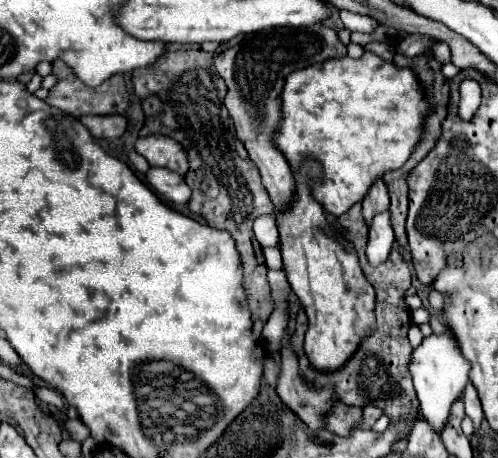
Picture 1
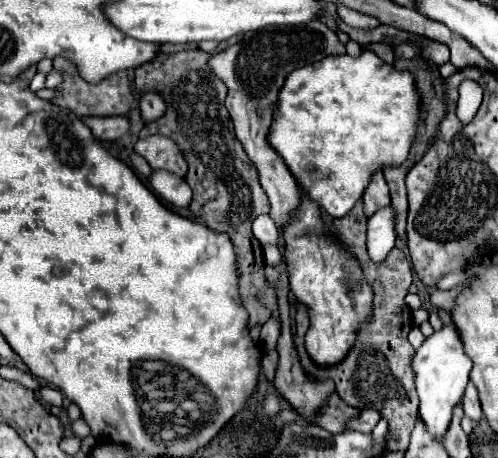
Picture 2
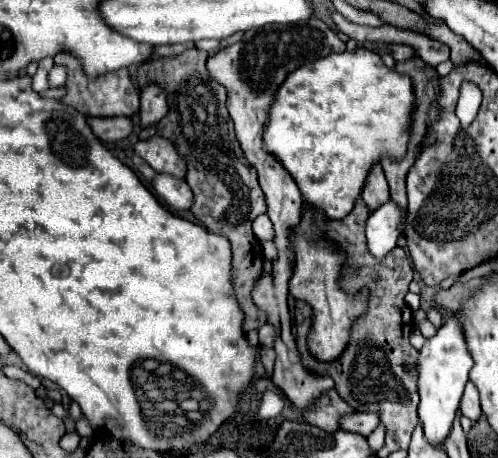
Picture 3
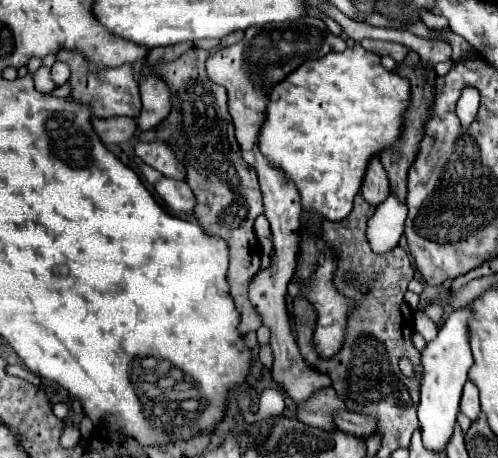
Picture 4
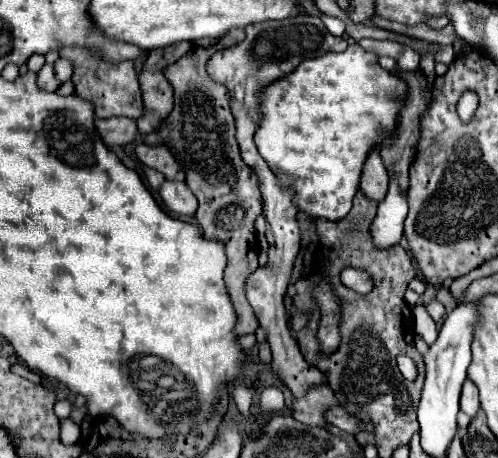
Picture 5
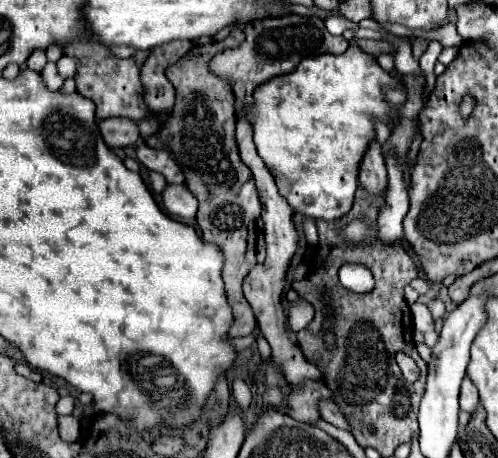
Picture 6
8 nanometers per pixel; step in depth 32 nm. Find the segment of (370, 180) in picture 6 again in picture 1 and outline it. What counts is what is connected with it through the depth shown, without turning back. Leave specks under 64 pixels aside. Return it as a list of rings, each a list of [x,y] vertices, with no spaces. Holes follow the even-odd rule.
[[[382,178],[376,180],[376,184],[370,188],[368,196],[362,200],[362,216],[366,220],[366,224],[372,224],[372,218],[384,210],[388,210],[390,198],[388,198],[388,190],[386,184],[382,182]]]

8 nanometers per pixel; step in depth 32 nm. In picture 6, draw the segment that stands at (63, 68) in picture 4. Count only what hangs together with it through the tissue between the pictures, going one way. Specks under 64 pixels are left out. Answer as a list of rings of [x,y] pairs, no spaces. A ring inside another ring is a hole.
[[[62,56],[58,62],[56,62],[56,68],[58,68],[58,74],[66,80],[66,78],[72,78],[74,72],[76,72],[76,60],[70,58],[70,56]]]

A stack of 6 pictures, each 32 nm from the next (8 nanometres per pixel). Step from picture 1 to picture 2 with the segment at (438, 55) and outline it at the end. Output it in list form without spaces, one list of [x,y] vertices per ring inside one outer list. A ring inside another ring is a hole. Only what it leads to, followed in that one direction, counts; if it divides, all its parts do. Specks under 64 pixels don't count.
[[[422,42],[422,56],[436,62],[436,64],[444,64],[450,60],[450,50],[446,44],[440,44],[440,42]]]

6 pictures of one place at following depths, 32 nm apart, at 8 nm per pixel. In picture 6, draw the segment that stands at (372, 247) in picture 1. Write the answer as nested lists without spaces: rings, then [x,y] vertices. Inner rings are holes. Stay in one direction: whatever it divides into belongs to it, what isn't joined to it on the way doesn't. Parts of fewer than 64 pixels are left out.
[[[388,160],[388,176],[390,176],[390,184],[388,184],[388,194],[386,194],[386,202],[380,208],[378,214],[378,240],[384,244],[392,244],[392,240],[400,240],[402,238],[402,220],[408,214],[408,190],[404,188],[402,182],[402,172],[398,170],[396,160]]]

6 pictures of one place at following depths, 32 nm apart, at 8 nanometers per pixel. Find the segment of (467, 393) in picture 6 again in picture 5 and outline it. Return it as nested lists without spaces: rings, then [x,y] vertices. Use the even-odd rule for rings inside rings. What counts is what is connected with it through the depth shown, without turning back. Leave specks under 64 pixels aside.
[[[466,380],[464,388],[462,388],[462,398],[460,398],[460,410],[464,414],[468,414],[470,418],[476,416],[476,412],[480,410],[480,402],[478,402],[478,388]]]

